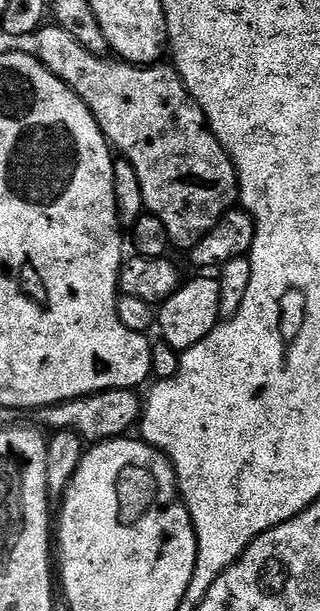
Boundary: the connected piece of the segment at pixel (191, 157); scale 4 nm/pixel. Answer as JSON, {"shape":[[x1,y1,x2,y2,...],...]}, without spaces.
{"shape":[[53,27,51,31,52,49,46,57,48,68,67,88,74,90,78,98,82,98,109,145,134,166,134,174,138,174,138,182,142,182,144,207,160,219,162,226,166,226,169,241,175,247,177,244,184,250,191,250,207,232,214,230,222,214,238,200,236,168,218,138,209,130,204,111,186,90,175,67,137,66,108,56,95,56,71,34,66,34,66,30]]}

